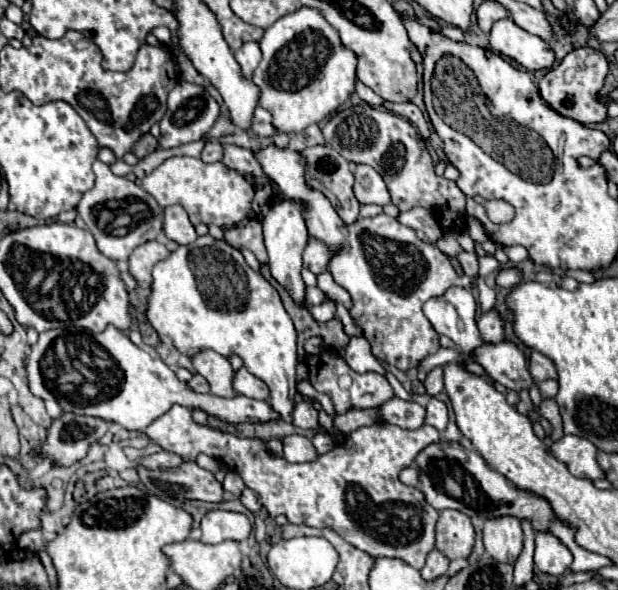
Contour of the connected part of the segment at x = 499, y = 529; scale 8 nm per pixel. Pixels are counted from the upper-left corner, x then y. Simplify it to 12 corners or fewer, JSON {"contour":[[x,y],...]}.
{"contour":[[515,516],[487,518],[485,550],[515,562],[523,548]]}

